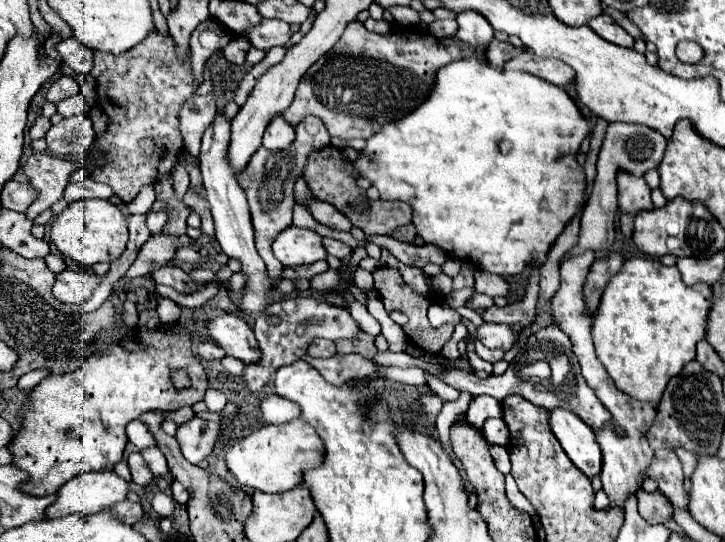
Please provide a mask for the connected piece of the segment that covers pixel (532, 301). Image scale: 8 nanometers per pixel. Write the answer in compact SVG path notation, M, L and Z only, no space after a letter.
M532 265L531 273L526 285L525 300L507 304L505 308L491 306L483 312L485 322L501 322L501 324L521 324L523 328L529 328L535 322L537 314L537 300L539 296L540 272L539 266Z

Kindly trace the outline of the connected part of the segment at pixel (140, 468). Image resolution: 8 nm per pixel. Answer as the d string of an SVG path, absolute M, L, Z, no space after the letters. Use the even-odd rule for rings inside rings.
M139 452L129 456L129 470L131 470L131 480L139 486L147 486L153 480L153 474L149 472L149 466L145 464L145 460Z

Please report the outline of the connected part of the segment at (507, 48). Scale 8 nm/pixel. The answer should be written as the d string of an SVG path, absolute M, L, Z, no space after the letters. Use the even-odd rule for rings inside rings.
M495 38L491 40L491 44L485 50L485 56L487 56L489 66L493 66L497 70L503 70L503 64L507 60L511 60L513 56L517 56L517 54L519 54L519 50L511 42L499 42Z

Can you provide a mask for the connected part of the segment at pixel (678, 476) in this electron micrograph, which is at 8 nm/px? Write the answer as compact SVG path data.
M657 450L655 460L649 468L649 476L659 482L659 490L679 510L687 510L689 494L683 488L683 470L673 450Z

